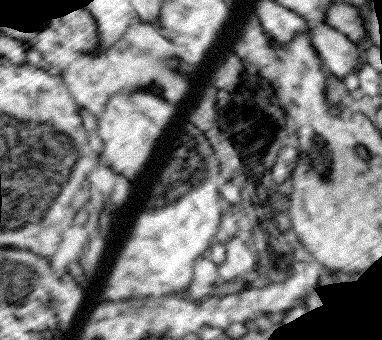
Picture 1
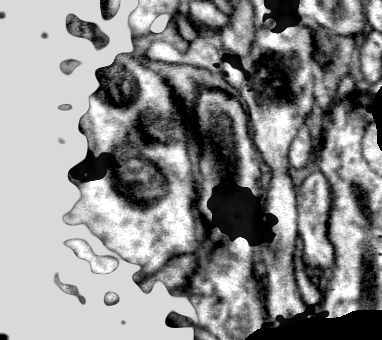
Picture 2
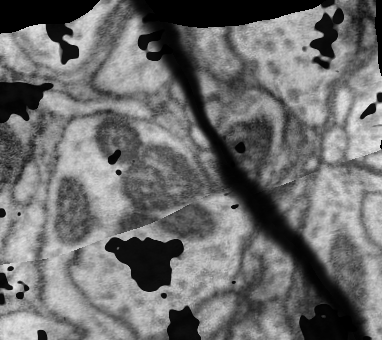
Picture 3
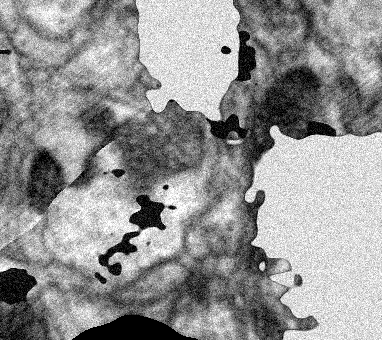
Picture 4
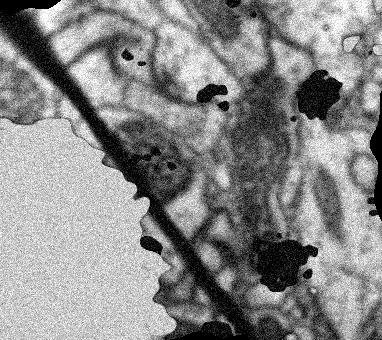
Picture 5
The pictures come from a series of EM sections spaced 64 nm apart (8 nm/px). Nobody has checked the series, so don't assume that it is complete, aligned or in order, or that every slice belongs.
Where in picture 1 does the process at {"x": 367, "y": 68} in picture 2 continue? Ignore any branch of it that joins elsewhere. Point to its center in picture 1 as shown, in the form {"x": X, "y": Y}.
{"x": 370, "y": 78}

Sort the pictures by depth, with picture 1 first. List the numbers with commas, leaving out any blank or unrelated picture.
1, 5, 4, 3, 2

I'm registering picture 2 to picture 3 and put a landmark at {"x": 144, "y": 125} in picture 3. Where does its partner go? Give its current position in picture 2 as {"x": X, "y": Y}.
{"x": 142, "y": 71}

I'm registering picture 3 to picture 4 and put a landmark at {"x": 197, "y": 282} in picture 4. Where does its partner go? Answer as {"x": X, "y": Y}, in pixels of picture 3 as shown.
{"x": 252, "y": 309}

